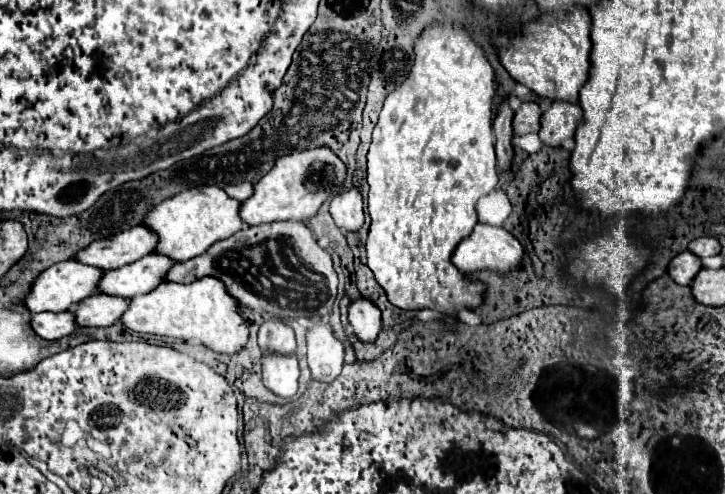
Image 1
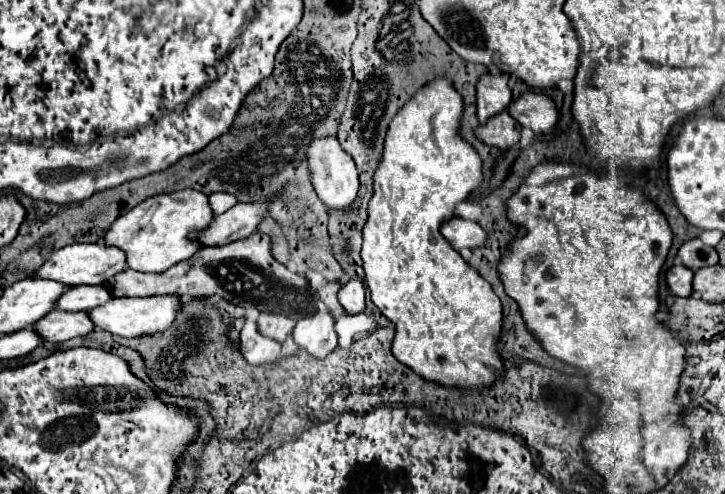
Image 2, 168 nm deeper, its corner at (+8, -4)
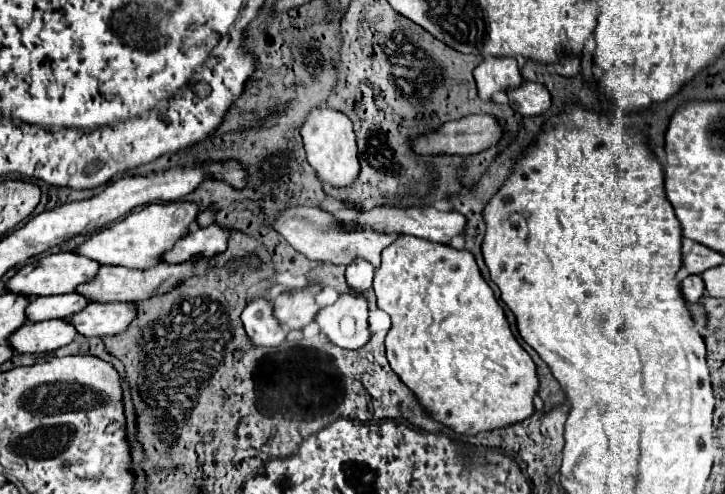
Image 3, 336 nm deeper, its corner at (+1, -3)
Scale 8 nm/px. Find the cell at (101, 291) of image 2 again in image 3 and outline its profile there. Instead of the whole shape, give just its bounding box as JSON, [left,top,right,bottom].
[27,293,89,321]

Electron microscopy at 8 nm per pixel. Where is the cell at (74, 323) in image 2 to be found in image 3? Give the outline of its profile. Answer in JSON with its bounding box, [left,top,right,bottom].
[7,319,77,353]

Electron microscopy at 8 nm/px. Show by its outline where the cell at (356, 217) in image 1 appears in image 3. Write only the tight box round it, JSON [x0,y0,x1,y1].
[301,107,359,187]

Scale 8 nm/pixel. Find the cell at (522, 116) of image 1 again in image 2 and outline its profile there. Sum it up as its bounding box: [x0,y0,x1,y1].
[476,112,522,150]

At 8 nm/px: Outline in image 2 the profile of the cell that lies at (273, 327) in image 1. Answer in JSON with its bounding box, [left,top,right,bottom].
[258,312,294,342]

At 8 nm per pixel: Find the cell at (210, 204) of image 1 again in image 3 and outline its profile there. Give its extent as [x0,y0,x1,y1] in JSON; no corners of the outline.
[73,203,197,269]

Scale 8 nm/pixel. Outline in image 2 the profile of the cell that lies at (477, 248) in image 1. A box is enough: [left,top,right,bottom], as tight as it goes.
[440,216,486,250]

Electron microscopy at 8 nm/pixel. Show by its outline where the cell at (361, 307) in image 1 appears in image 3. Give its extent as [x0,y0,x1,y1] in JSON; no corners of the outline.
[345,259,375,293]

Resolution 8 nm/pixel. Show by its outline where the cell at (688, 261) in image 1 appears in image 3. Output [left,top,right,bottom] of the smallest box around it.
[681,275,705,303]

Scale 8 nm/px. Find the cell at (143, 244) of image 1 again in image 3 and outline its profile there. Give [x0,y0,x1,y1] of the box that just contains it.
[7,251,99,297]

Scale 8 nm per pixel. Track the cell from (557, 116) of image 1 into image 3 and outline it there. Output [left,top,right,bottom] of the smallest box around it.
[505,83,551,117]

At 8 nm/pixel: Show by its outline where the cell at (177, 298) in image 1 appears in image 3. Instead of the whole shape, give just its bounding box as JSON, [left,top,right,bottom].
[67,303,135,337]

